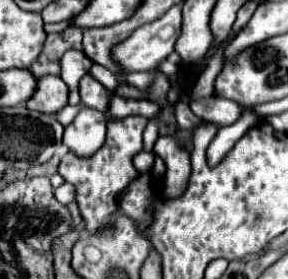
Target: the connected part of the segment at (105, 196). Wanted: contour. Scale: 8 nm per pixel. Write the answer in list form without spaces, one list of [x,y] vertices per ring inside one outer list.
[[[130,115],[124,119],[108,119],[108,135],[104,147],[92,159],[76,159],[76,155],[66,153],[60,161],[58,173],[76,187],[76,201],[80,207],[80,215],[88,227],[90,233],[104,231],[106,225],[110,225],[110,219],[118,213],[120,203],[118,197],[122,189],[126,189],[134,179],[138,179],[138,171],[132,163],[132,157],[144,149],[142,143],[142,133],[146,127],[148,119],[140,115]]]

